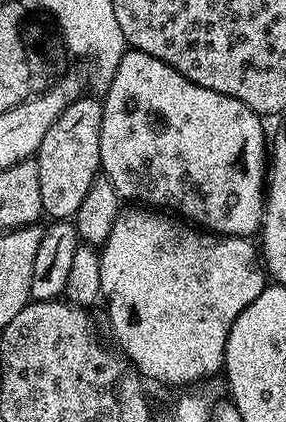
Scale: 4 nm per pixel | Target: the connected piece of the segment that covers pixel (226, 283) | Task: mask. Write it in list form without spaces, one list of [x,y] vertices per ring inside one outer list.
[[[152,209],[136,210],[140,211],[121,210],[118,221],[114,221],[114,229],[110,229],[110,237],[99,248],[102,269],[100,289],[106,299],[108,295],[108,323],[116,338],[115,346],[137,369],[143,368],[144,351],[192,351],[192,374],[178,377],[174,383],[180,388],[200,385],[196,383],[221,374],[226,341],[238,313],[242,313],[242,309],[246,309],[246,305],[264,291],[266,268],[261,252],[257,244],[256,247],[252,244],[251,238],[217,235],[185,225]]]

